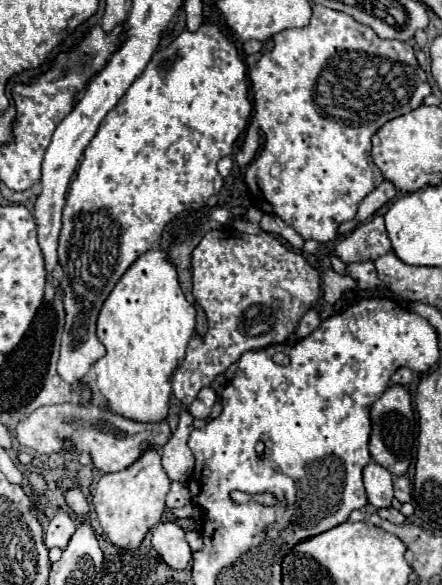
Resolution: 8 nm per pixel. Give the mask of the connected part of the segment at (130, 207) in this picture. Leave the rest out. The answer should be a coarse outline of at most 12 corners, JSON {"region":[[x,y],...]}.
{"region":[[224,25],[184,27],[104,117],[58,245],[58,375],[106,355],[136,253],[222,189],[252,103]]}

